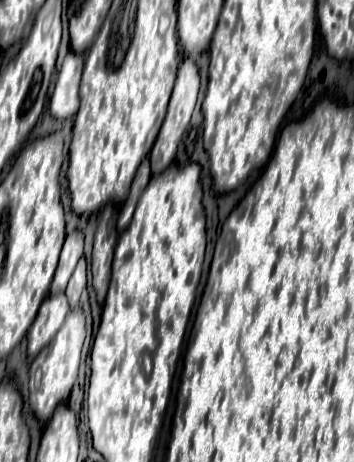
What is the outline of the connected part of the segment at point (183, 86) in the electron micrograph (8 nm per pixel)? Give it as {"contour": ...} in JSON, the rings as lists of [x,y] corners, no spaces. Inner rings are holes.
{"contour":[[[184,58],[178,68],[178,78],[170,98],[166,120],[150,152],[152,174],[162,174],[174,162],[178,142],[182,140],[188,122],[192,118],[198,90],[200,90],[200,76],[198,76],[196,62],[192,58]]]}

